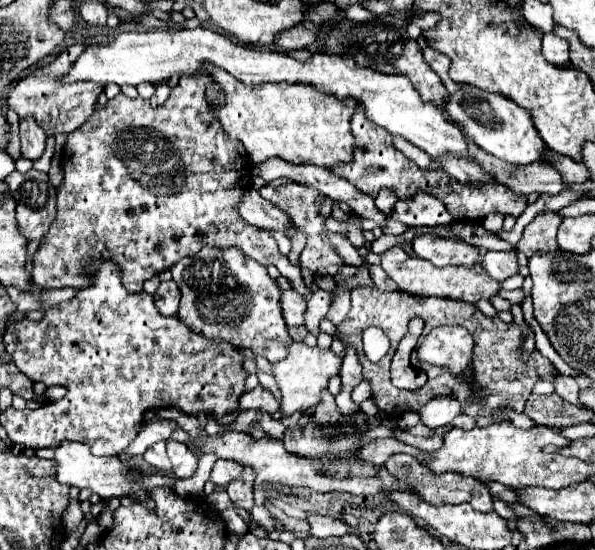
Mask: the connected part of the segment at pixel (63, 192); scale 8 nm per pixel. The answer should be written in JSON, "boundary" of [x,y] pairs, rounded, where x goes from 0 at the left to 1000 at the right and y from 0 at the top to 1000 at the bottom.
{"boundary":[[[319,138],[319,142],[306,142],[299,149],[296,160],[289,160],[286,175],[279,184],[279,189],[257,196],[252,189],[245,189],[245,182],[215,182],[208,171],[198,171],[195,178],[182,182],[178,193],[165,193],[158,196],[158,207],[134,229],[128,233],[124,240],[114,244],[114,255],[111,255],[111,265],[104,273],[104,309],[108,309],[108,324],[97,338],[97,393],[94,400],[87,404],[81,425],[74,429],[71,436],[71,447],[67,455],[57,462],[57,491],[54,491],[54,509],[67,520],[67,524],[111,524],[111,520],[121,520],[121,524],[141,524],[141,516],[148,516],[148,505],[141,502],[138,487],[141,480],[148,480],[148,473],[161,473],[161,465],[168,465],[168,473],[188,473],[202,495],[205,495],[205,509],[208,509],[208,520],[215,524],[215,531],[235,531],[239,527],[239,516],[276,495],[276,491],[286,491],[289,480],[296,480],[296,473],[306,473],[313,465],[329,465],[336,458],[339,447],[366,447],[366,451],[387,451],[387,447],[400,447],[417,469],[430,473],[434,480],[440,484],[464,484],[471,491],[474,502],[481,502],[491,520],[497,520],[494,527],[501,527],[504,535],[518,535],[514,531],[514,520],[508,513],[508,502],[504,502],[504,487],[501,484],[491,484],[484,476],[484,469],[477,462],[467,458],[467,447],[464,447],[464,436],[454,429],[454,425],[440,425],[434,415],[424,415],[424,407],[410,404],[410,396],[403,393],[403,385],[397,385],[397,371],[403,367],[403,356],[410,356],[413,345],[420,345],[420,331],[424,331],[424,295],[417,291],[413,276],[410,276],[410,265],[400,258],[400,255],[390,255],[376,233],[370,229],[370,218],[363,215],[360,207],[360,196],[356,189],[350,185],[346,178],[346,160],[356,160],[363,167],[363,149],[353,142],[353,138]]]}

